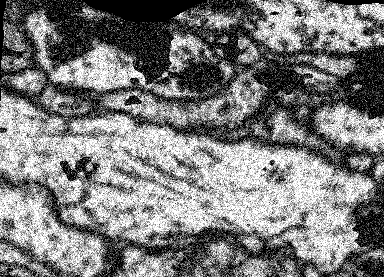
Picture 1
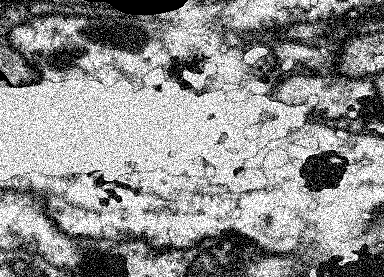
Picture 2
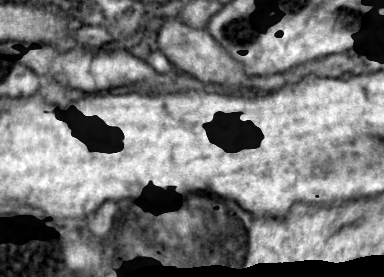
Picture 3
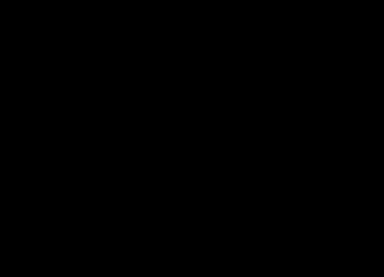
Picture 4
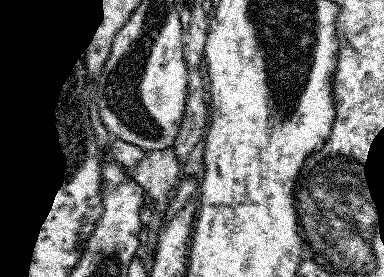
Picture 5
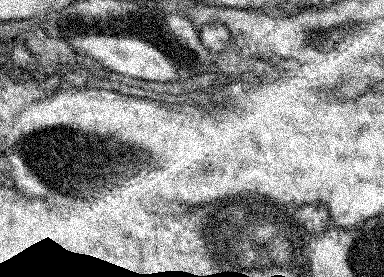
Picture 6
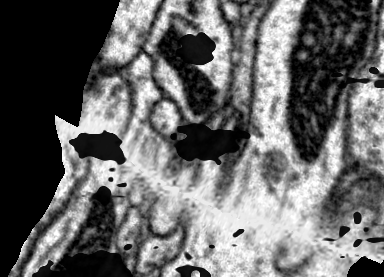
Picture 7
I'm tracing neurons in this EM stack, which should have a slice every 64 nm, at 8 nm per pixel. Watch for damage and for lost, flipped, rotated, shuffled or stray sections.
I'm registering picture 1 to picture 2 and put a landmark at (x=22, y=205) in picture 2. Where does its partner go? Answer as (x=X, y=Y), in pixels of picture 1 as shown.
(x=15, y=192)

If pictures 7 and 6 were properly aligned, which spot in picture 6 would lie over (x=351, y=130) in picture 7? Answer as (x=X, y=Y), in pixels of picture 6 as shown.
(x=180, y=204)

